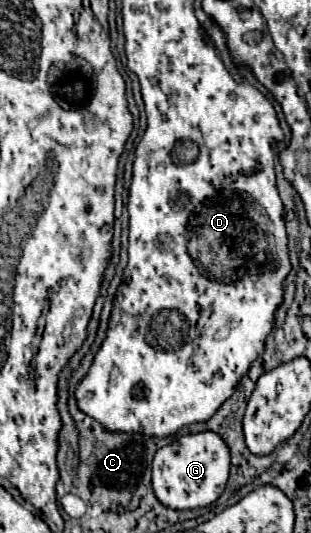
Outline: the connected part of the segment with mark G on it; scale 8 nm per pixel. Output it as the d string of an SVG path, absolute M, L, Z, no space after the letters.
M215 431L183 435L161 447L153 459L153 491L171 509L199 509L215 503L229 479L231 455L225 439Z

